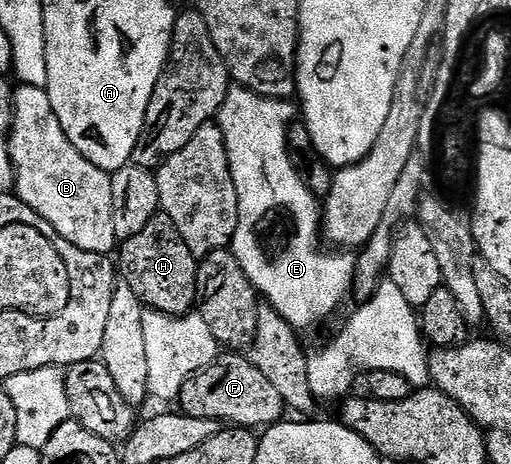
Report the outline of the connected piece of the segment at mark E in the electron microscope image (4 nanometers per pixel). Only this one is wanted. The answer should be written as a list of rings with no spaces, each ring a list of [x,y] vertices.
[[[237,86],[231,87],[230,93],[224,98],[222,109],[218,112],[216,123],[218,128],[224,134],[224,142],[226,143],[226,153],[228,154],[228,162],[230,163],[230,173],[232,174],[232,182],[236,186],[236,198],[238,199],[238,221],[236,222],[236,234],[234,235],[234,243],[232,251],[236,258],[236,262],[243,268],[244,274],[250,280],[257,295],[261,297],[265,303],[275,308],[276,313],[284,318],[295,330],[302,328],[310,328],[313,324],[318,324],[321,320],[326,320],[338,308],[338,303],[345,298],[346,292],[351,291],[354,283],[354,273],[356,271],[356,260],[349,251],[346,250],[330,250],[334,252],[321,252],[318,249],[318,236],[320,240],[320,200],[319,197],[312,195],[308,190],[308,186],[304,186],[304,182],[300,182],[300,174],[296,174],[296,170],[290,161],[288,154],[288,137],[286,131],[290,128],[290,119],[296,116],[296,108],[290,100],[273,100],[271,96],[261,96],[255,92],[249,92],[247,88]]]

